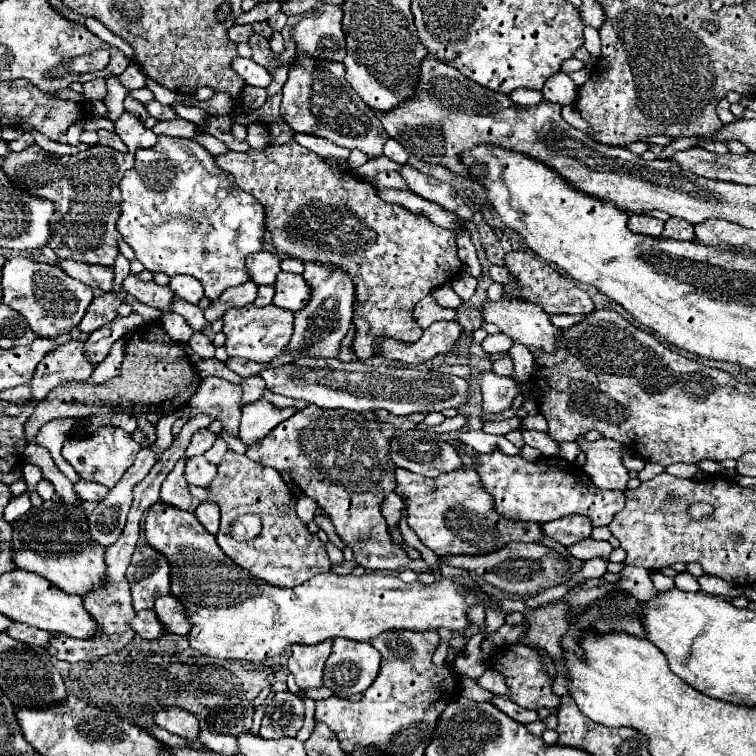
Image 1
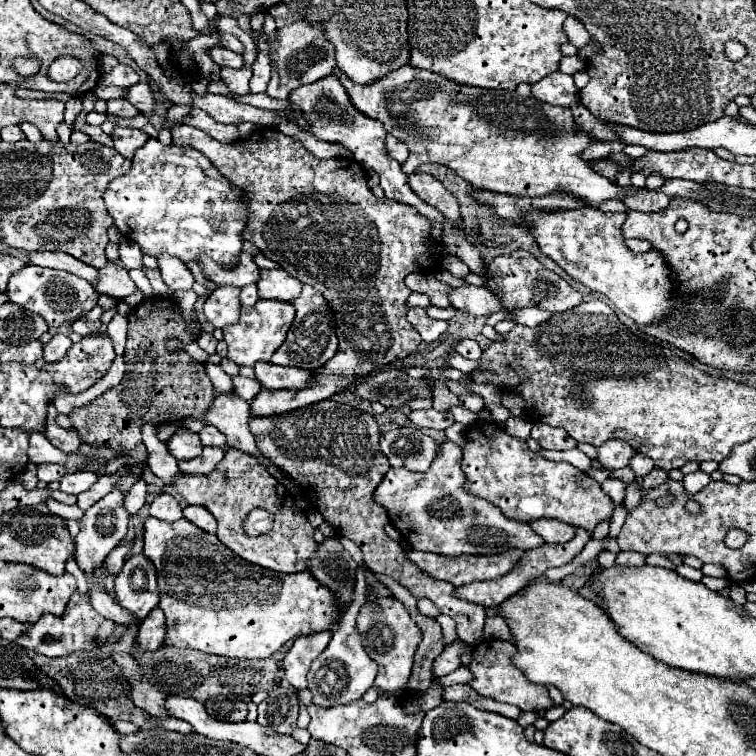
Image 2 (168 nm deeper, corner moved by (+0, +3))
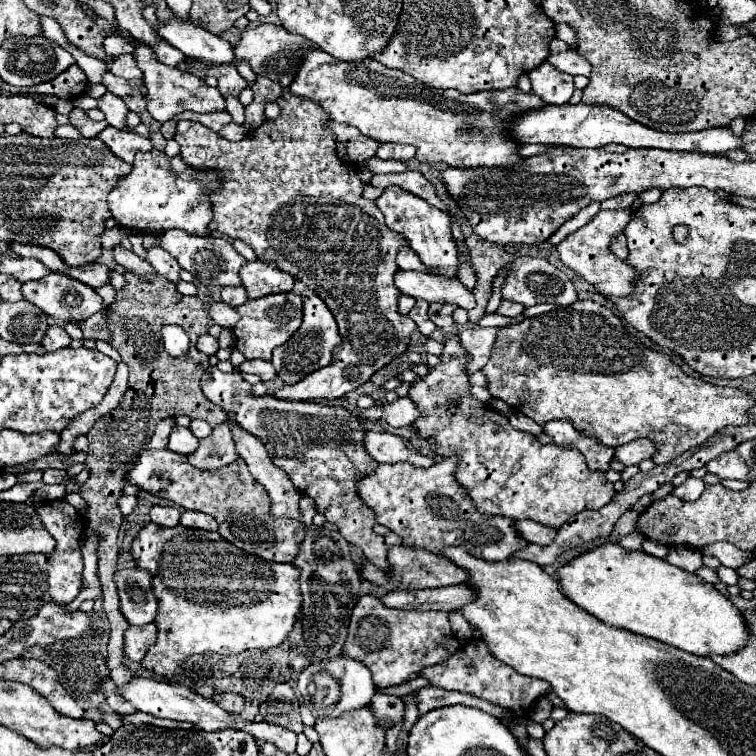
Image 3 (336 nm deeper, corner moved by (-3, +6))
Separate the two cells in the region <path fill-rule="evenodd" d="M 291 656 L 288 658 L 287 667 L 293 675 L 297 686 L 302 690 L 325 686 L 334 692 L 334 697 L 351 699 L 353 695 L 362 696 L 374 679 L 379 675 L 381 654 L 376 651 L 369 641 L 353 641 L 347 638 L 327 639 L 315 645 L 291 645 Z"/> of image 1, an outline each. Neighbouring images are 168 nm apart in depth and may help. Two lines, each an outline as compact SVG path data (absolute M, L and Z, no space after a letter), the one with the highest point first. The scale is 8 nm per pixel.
M347 638L333 639L330 656L325 662L323 686L334 692L334 697L351 699L353 695L362 696L379 675L381 654L369 641L353 641Z
M333 639L315 645L291 645L287 667L302 690L323 686L324 665L332 650Z

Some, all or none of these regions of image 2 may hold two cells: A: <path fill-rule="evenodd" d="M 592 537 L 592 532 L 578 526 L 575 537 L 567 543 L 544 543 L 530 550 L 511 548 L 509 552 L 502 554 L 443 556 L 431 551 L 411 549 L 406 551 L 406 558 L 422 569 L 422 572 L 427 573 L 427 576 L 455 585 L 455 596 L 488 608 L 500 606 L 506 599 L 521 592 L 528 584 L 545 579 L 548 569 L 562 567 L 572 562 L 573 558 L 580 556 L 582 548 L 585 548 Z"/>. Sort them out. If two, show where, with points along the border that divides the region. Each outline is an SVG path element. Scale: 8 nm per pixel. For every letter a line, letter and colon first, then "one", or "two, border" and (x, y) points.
A: two, border (526, 550), (517, 564), (502, 576), (462, 584), (455, 588)

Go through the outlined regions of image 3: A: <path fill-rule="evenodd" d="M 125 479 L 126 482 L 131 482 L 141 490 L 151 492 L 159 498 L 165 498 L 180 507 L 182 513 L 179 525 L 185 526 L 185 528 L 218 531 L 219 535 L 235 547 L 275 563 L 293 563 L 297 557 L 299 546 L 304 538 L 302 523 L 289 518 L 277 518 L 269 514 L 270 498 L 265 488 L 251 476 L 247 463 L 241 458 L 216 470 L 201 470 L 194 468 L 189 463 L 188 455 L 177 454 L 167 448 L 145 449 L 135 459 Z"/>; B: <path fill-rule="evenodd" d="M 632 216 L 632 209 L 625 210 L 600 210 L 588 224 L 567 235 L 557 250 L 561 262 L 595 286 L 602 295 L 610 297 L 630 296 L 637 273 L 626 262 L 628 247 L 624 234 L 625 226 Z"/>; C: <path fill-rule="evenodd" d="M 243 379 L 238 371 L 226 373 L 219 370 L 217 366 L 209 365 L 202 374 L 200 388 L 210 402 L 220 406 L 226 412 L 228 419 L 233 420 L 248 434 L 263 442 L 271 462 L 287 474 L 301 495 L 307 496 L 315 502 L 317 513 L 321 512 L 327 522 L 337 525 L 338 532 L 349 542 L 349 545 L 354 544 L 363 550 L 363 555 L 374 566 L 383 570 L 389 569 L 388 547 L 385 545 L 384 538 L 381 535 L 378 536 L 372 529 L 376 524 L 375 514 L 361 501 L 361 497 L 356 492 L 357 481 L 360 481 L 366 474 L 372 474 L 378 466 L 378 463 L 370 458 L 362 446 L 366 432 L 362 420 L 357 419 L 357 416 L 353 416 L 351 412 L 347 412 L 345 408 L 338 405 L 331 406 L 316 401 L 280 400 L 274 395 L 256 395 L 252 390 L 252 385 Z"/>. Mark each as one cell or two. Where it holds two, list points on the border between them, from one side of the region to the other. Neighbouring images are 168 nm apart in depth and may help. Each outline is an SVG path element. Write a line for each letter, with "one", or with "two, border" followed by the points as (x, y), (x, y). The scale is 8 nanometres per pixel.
A: two, border (182, 511), (184, 509), (203, 511), (216, 521), (218, 530)
B: two, border (623, 232), (621, 231), (608, 244), (608, 248), (619, 258), (625, 260)
C: one

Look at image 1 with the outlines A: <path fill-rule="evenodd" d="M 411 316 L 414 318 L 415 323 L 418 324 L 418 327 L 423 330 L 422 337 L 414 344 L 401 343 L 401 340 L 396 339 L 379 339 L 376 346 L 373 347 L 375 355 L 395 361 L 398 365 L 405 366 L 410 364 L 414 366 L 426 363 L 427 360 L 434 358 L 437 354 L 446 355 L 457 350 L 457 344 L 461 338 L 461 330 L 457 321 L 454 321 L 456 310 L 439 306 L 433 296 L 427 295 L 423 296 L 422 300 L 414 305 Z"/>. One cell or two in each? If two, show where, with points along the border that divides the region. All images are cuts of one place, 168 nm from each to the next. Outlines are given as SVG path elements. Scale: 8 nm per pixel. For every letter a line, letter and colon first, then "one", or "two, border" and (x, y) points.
A: two, border (453, 321), (434, 321), (423, 331)

